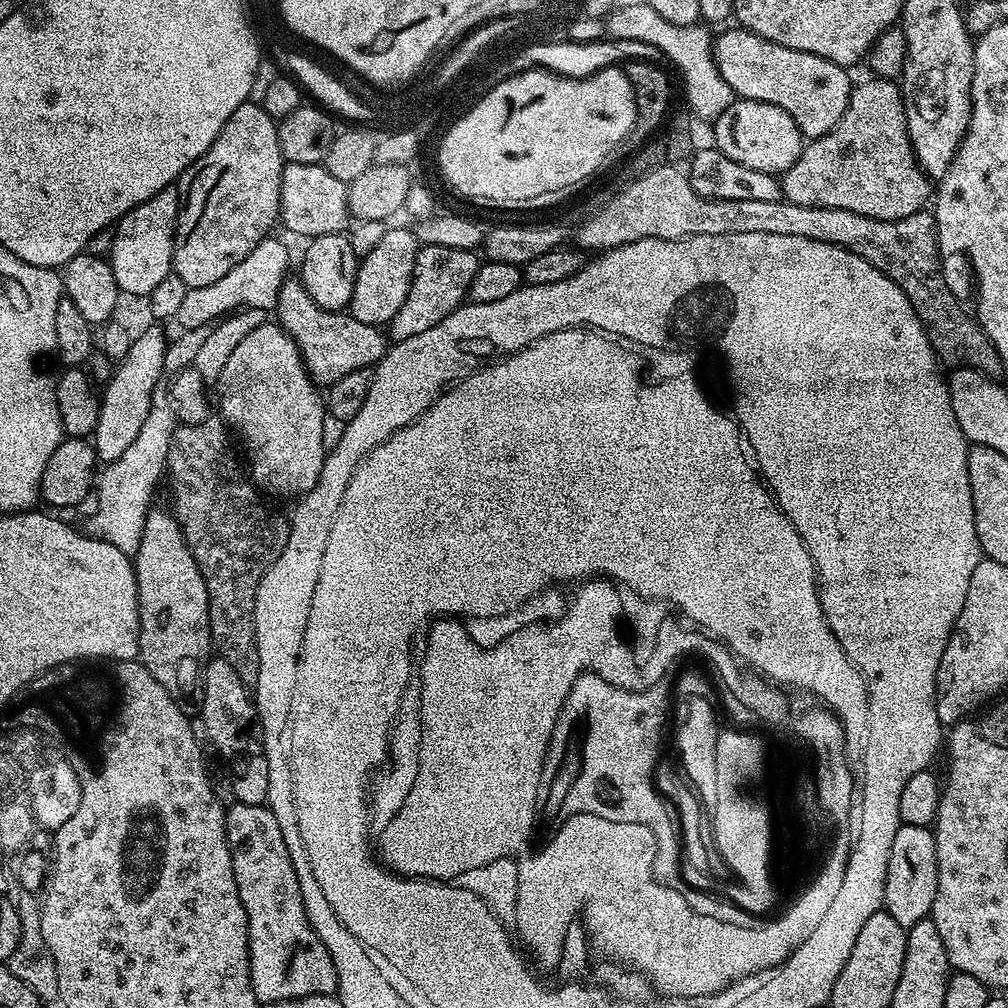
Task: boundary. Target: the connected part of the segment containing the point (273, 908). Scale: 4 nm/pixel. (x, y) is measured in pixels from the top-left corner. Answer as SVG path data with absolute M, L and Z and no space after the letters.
M235 803L227 809L224 829L248 918L250 982L257 1001L275 1006L283 1000L333 995L338 988L336 967L306 914L298 874L274 813L263 804Z

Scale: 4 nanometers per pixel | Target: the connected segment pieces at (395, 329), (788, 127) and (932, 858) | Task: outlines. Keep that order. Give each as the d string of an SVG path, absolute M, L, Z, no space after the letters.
M424 244L414 264L414 274L410 284L410 294L402 302L402 310L394 314L390 325L390 336L393 341L414 338L430 326L438 326L453 310L465 303L470 286L480 269L481 261L476 260L475 251L467 252L454 246L441 244Z
M736 98L728 109L718 116L715 125L715 147L734 162L751 170L764 171L768 175L783 174L802 154L806 137L798 130L794 118L773 104Z
M901 824L898 834L894 834L894 843L890 846L890 862L886 866L886 886L884 887L883 911L898 922L905 930L914 926L914 922L922 922L932 915L934 898L938 890L938 862L936 861L936 833L931 827L910 826Z

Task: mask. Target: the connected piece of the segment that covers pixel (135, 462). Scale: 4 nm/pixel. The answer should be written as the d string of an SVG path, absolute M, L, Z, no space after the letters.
M193 366L181 370L174 377L169 377L161 381L159 387L156 388L157 397L155 396L151 400L150 413L152 413L152 420L142 422L142 430L138 430L138 438L134 438L134 443L126 450L126 454L122 454L122 458L118 458L111 466L105 467L99 473L98 492L100 488L100 501L94 505L94 511L98 515L108 516L108 518L112 514L120 516L120 524L124 524L124 536L126 536L126 528L128 528L128 542L122 546L130 546L132 534L136 534L137 541L138 536L142 536L142 532L146 526L146 518L154 504L152 495L156 492L156 483L159 482L160 476L162 480L166 472L172 435L182 425L201 424L202 421L209 419L210 412L208 412L206 389L208 388L205 381Z

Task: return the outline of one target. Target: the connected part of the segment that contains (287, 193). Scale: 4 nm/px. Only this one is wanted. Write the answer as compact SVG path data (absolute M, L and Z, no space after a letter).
M285 163L280 191L279 223L285 224L294 235L304 236L303 238L343 233L350 224L348 184L334 178L334 174L330 174L330 170L326 170L323 163Z

